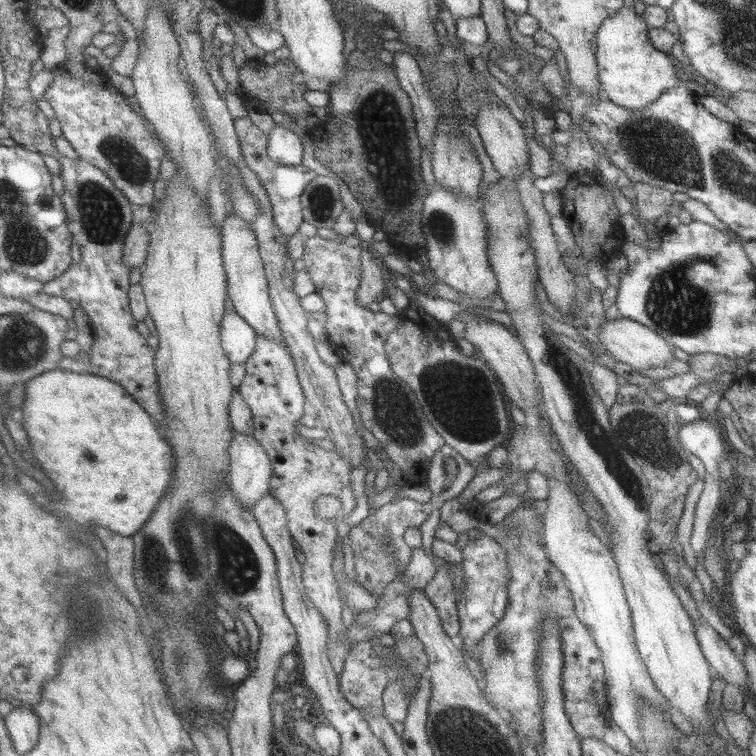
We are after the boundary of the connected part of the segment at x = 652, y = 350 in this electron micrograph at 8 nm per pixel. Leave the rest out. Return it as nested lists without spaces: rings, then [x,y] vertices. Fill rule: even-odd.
[[[617,318],[599,327],[600,343],[617,359],[637,371],[647,368],[663,368],[674,360],[672,346],[657,332],[633,320]]]

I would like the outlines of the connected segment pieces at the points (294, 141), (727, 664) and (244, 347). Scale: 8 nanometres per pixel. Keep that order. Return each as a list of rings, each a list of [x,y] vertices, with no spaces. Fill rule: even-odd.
[[[275,125],[269,134],[268,153],[273,162],[286,164],[287,166],[299,166],[303,164],[303,144],[301,138],[284,128]]]
[[[702,620],[701,624],[694,625],[694,633],[698,640],[701,652],[706,663],[726,684],[738,686],[745,694],[750,694],[750,680],[743,666],[719,634]]]
[[[227,310],[221,324],[222,343],[233,363],[246,363],[255,352],[258,332],[235,310]]]

